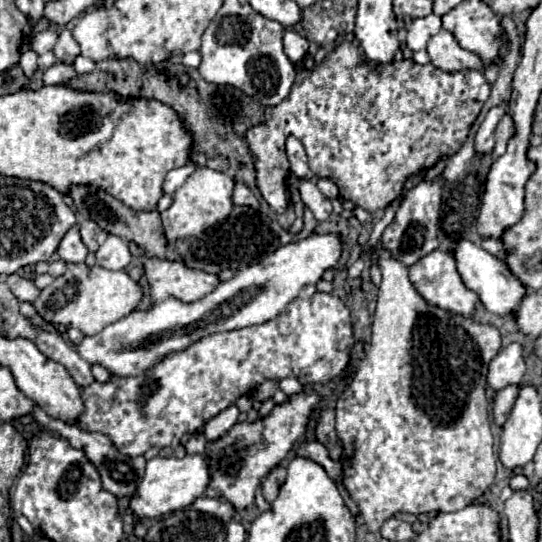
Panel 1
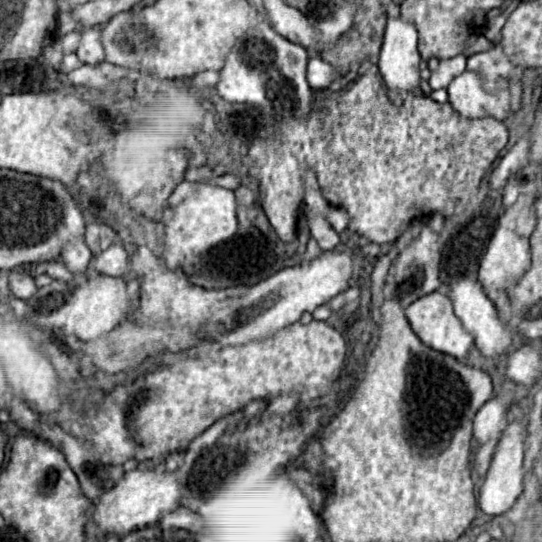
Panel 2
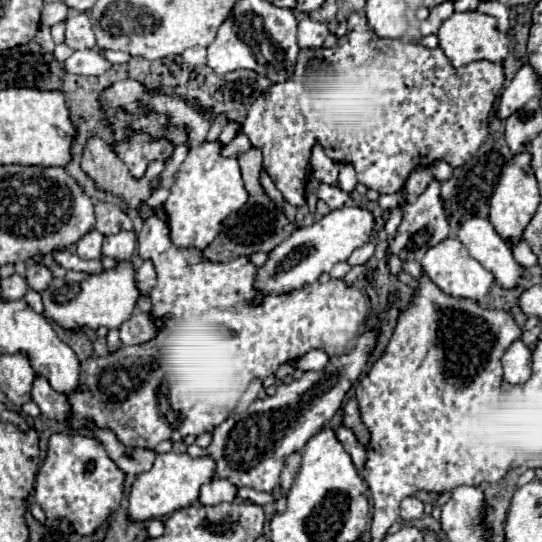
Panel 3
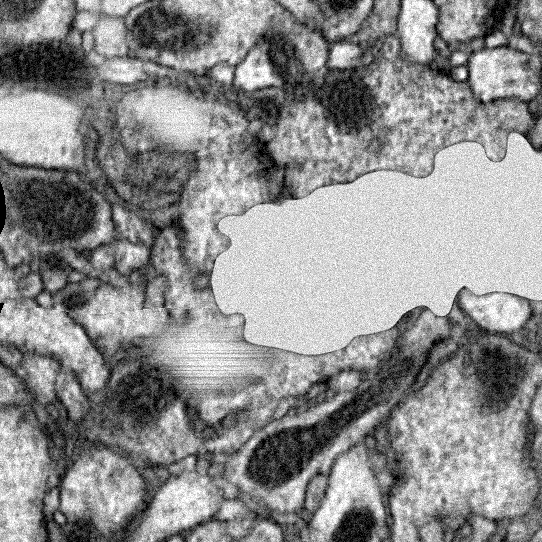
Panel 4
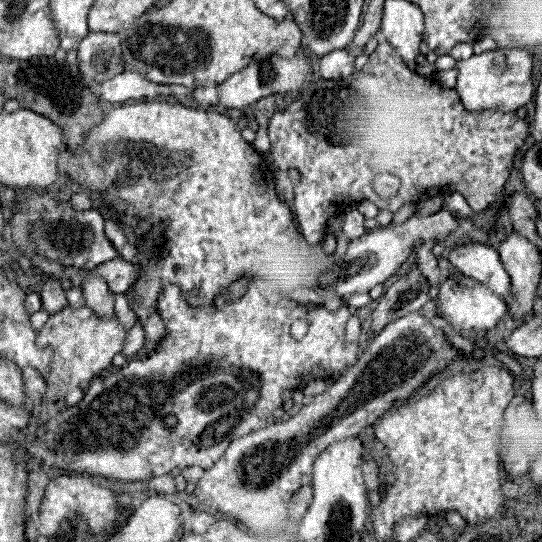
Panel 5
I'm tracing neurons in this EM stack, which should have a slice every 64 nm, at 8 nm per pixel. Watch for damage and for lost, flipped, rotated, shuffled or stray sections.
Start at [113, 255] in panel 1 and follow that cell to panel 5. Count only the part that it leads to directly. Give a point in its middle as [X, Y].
[118, 275]

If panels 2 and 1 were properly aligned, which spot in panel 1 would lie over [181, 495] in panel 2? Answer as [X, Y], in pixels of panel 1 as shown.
[203, 480]

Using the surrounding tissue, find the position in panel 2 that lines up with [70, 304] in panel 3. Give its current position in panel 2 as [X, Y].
[51, 314]

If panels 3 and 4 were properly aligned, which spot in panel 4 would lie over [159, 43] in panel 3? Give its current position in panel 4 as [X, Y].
[189, 56]

